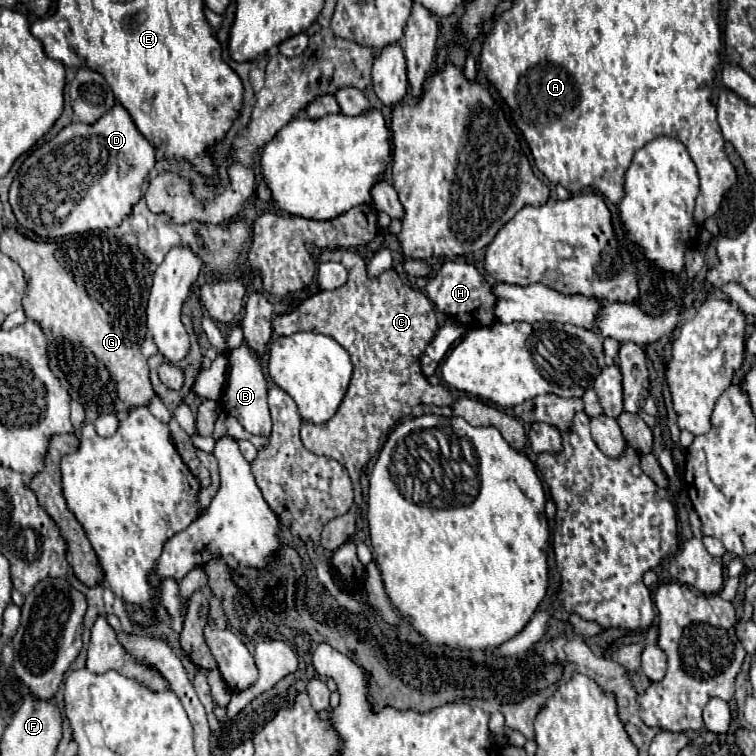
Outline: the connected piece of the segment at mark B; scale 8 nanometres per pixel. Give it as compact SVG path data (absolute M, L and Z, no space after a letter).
M247 343L233 349L229 355L229 375L227 375L227 385L225 385L223 393L225 393L223 399L225 399L227 413L233 415L247 433L251 433L251 435L269 435L271 433L265 377L263 377L259 359L253 355L253 351L247 347Z

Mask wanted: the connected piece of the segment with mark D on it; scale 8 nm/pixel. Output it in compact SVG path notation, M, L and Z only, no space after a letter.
M115 103L113 109L107 111L97 123L87 127L85 123L71 123L61 129L55 139L47 141L25 157L19 167L19 177L15 177L9 187L9 203L13 215L21 227L33 231L37 237L43 239L83 233L91 229L117 227L139 201L139 187L155 165L155 153L155 145L139 133L133 119L129 117L129 111L121 103Z

